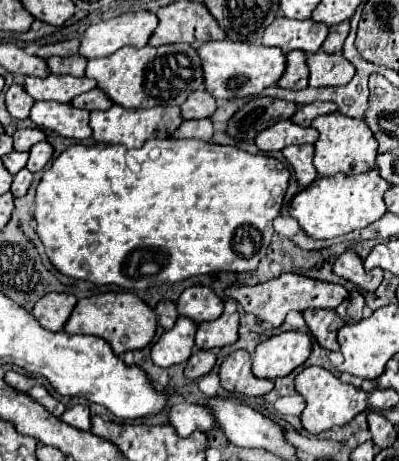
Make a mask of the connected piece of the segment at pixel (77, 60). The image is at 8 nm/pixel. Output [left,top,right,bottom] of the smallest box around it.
[47,53,87,77]

